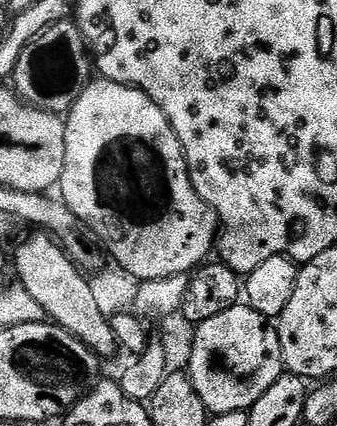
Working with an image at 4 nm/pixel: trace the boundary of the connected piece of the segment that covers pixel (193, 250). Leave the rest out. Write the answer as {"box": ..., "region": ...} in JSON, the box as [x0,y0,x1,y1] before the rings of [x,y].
{"box":[58,77,218,281],"region":[[[103,77],[93,78],[88,88],[82,93],[82,97],[78,97],[78,101],[72,107],[72,110],[67,112],[64,132],[66,133],[66,161],[58,184],[59,198],[64,200],[65,205],[78,216],[80,222],[88,228],[97,240],[99,240],[98,238],[101,239],[99,242],[102,244],[103,250],[111,258],[113,255],[117,259],[115,262],[121,268],[129,271],[141,281],[173,279],[175,275],[187,276],[189,273],[195,272],[207,260],[204,258],[211,251],[213,254],[214,244],[218,239],[216,213],[212,206],[194,189],[192,178],[188,172],[188,158],[184,155],[184,146],[180,144],[180,138],[174,133],[166,113],[162,113],[162,109],[149,95],[140,91],[137,87],[128,87],[125,83],[115,83]]]}

